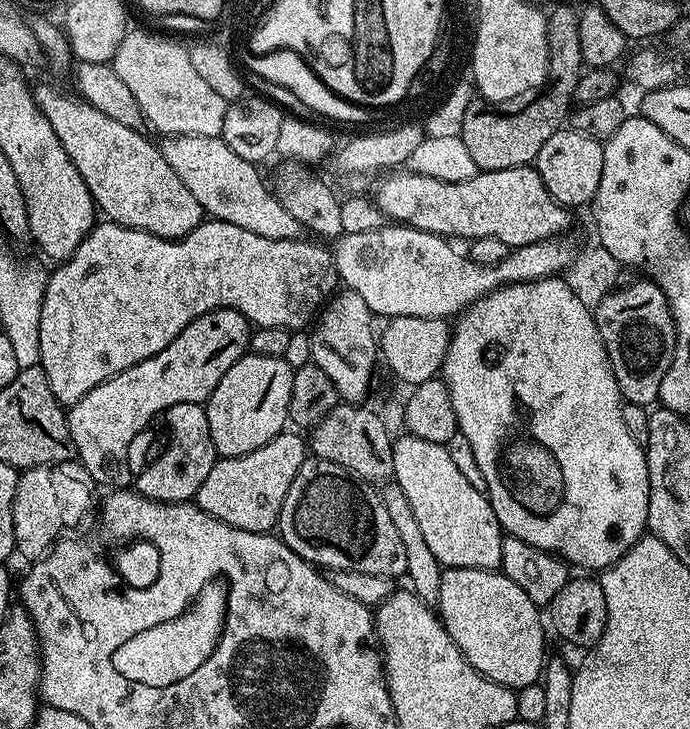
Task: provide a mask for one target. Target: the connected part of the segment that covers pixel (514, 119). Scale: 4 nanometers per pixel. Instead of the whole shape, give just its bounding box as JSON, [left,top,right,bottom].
[460,4,586,172]

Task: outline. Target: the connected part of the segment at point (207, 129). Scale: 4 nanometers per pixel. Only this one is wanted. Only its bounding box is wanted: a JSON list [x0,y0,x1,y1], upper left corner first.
[110,30,229,137]

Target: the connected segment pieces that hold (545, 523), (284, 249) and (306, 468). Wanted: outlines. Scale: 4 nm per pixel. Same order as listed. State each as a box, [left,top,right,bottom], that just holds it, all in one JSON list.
[[442,276,650,570],[38,218,338,406],[278,459,406,578]]

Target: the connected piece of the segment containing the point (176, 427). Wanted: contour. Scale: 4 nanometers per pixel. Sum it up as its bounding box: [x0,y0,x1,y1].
[134,404,218,504]

